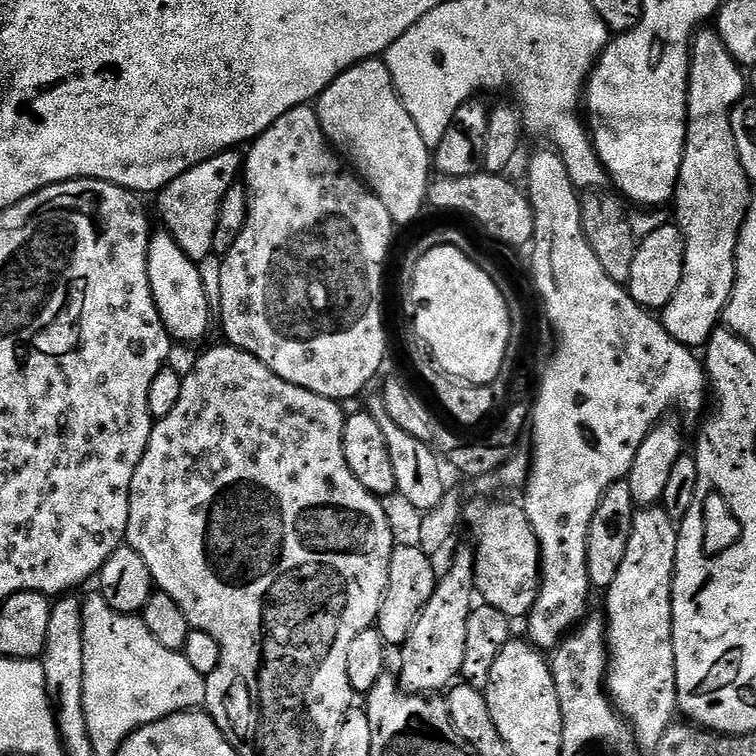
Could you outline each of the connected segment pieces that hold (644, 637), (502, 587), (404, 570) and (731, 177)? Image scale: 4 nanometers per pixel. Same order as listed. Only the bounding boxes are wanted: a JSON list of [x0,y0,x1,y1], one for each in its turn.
[[603,506,678,750],[463,499,540,621],[375,543,438,646],[662,27,750,350]]

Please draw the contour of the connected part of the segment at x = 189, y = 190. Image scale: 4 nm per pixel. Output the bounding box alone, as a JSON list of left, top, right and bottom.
[160,150,242,261]

